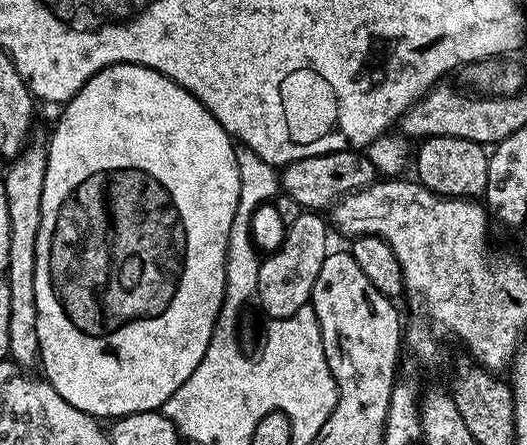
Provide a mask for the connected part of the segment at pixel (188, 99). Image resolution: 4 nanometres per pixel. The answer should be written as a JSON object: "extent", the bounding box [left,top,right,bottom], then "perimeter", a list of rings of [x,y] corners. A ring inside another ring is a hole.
{"extent":[36,62,240,420],"perimeter":[[[117,62],[111,66],[106,66],[96,76],[92,76],[76,92],[76,96],[70,102],[61,107],[62,115],[58,118],[58,123],[54,126],[54,135],[48,138],[48,149],[46,151],[46,175],[44,176],[44,200],[40,204],[40,232],[36,236],[36,336],[38,337],[38,356],[40,359],[40,370],[47,382],[72,404],[72,408],[80,408],[85,414],[93,414],[99,420],[113,420],[123,418],[136,412],[148,412],[149,410],[161,411],[162,406],[196,372],[196,364],[204,360],[204,352],[208,352],[208,340],[212,340],[214,325],[218,319],[218,313],[222,308],[224,300],[224,288],[226,287],[226,249],[228,248],[228,236],[236,216],[236,204],[240,200],[240,172],[236,164],[236,152],[234,151],[236,142],[231,138],[230,133],[196,100],[196,96],[184,89],[180,84],[173,82],[168,76],[164,76],[160,71],[153,70],[140,64],[128,64],[127,62]]]}

